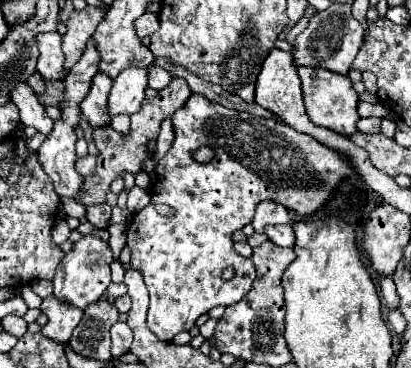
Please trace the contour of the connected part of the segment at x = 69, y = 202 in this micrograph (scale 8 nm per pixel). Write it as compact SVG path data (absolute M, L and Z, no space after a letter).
M61 198L60 210L66 216L81 218L86 215L85 208L71 198Z

